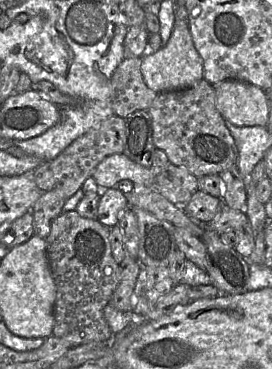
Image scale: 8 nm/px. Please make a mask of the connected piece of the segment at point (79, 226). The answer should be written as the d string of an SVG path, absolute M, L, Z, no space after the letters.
M73 210L61 213L52 221L51 231L45 239L47 257L56 284L52 336L65 340L72 346L93 341L106 341L114 336L104 317L104 308L120 283L120 267L112 255L110 229L98 219L82 217L76 210Z

